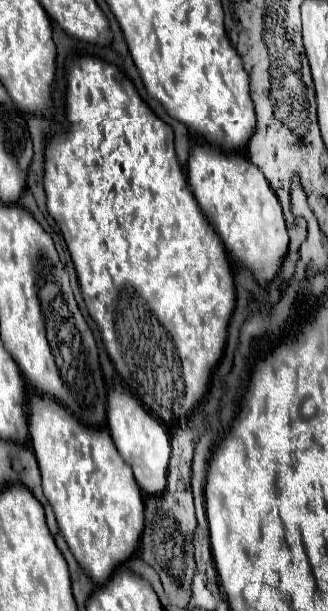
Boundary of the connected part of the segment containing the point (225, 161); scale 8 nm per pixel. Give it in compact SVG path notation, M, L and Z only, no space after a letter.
M194 145L188 159L188 185L226 251L252 271L260 287L268 287L288 251L288 231L278 197L262 171L242 155L226 155L210 145Z

